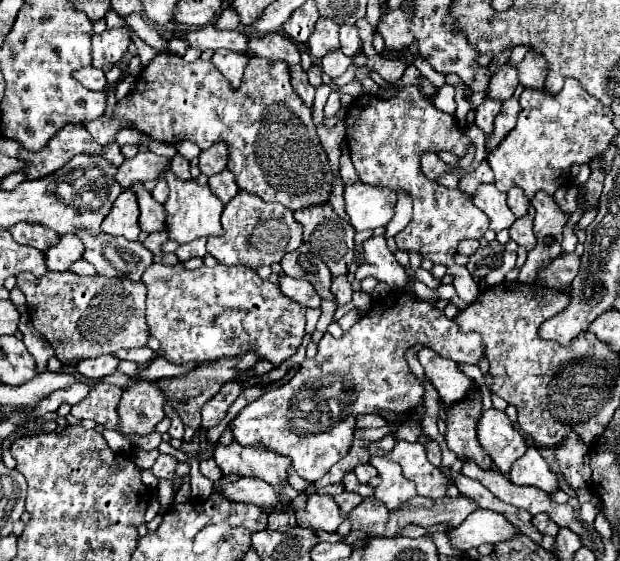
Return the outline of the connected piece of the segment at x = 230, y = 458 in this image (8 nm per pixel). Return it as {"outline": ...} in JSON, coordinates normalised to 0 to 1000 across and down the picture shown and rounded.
{"outline":[[[377,784],[368,795],[348,788],[345,820],[361,845],[419,852],[426,859],[435,859],[452,881],[455,863],[461,863],[461,838],[468,831],[468,816],[461,813],[442,809],[426,795],[384,795],[384,788]]]}

